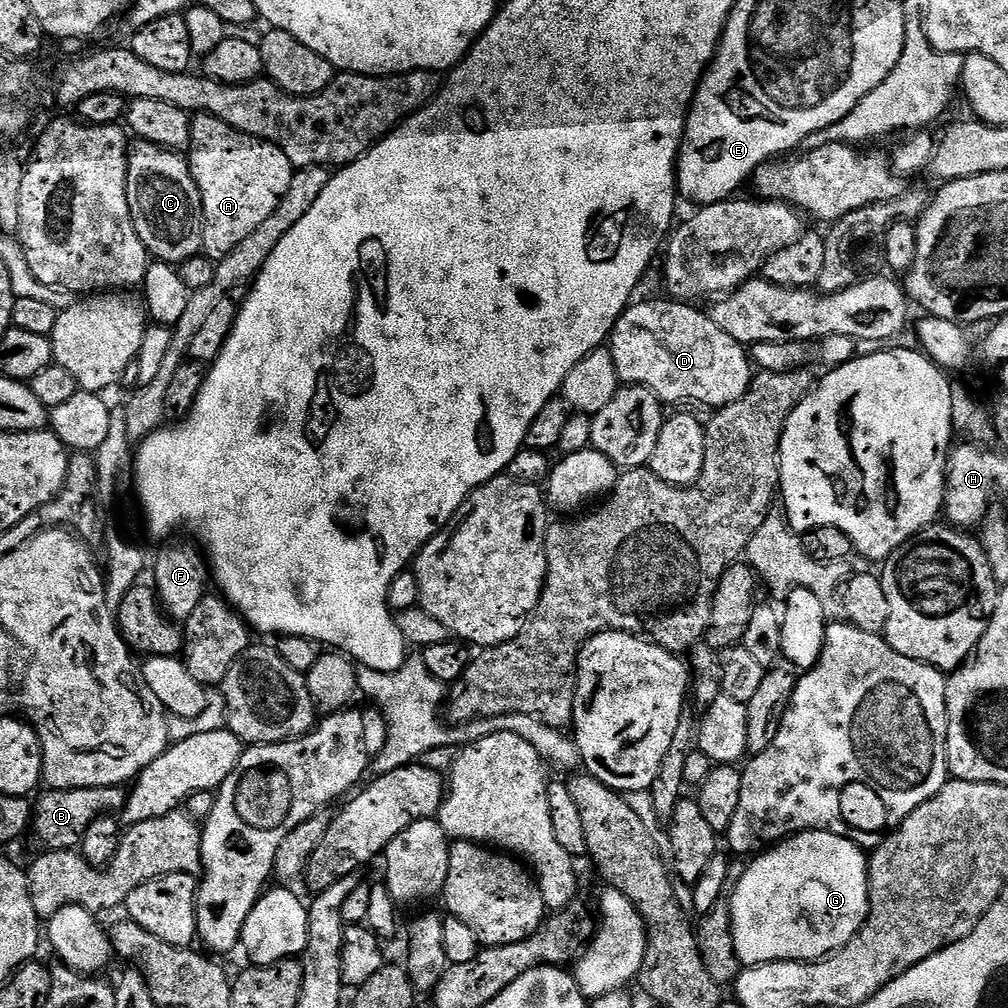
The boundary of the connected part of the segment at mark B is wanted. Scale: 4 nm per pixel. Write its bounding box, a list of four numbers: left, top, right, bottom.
[31,787,129,852]

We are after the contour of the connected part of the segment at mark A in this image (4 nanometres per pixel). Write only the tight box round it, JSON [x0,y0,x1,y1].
[186,114,294,261]

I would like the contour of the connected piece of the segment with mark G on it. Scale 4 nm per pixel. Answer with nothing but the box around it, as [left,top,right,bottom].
[731,832,869,963]

